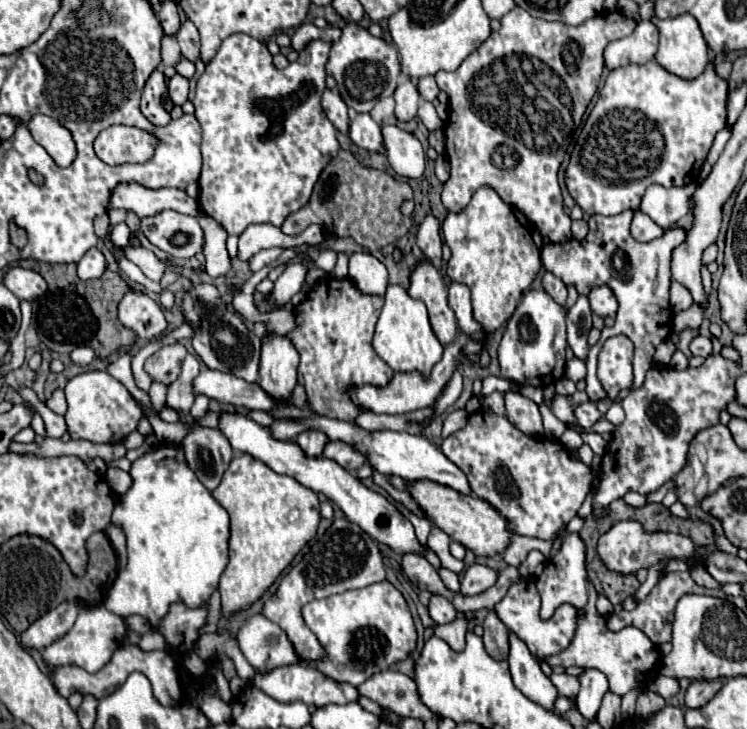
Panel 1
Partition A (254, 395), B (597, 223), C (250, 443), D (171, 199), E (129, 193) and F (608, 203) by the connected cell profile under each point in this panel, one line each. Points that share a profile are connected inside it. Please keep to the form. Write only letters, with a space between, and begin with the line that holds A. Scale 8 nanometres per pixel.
A
B
C
D E
F

